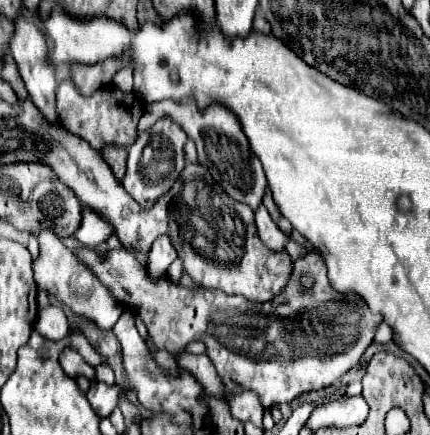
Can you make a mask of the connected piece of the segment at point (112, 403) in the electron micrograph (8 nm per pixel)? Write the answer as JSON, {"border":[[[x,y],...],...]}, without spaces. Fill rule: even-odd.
{"border":[[[93,381],[91,389],[87,391],[87,399],[99,417],[109,417],[119,407],[119,397],[124,389],[124,386],[109,386]]]}

